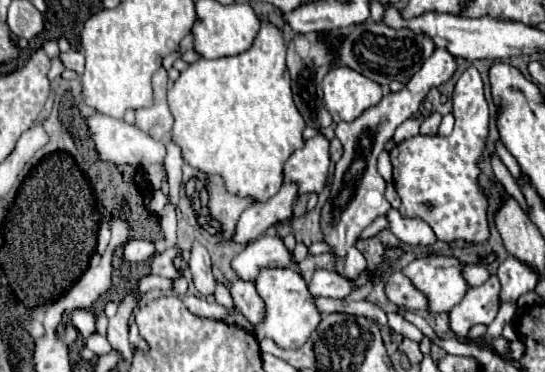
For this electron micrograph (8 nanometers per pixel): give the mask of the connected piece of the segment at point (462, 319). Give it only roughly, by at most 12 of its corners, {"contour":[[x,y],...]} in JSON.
{"contour":[[498,276],[470,288],[450,316],[464,338],[474,324],[490,324],[500,308]]}

